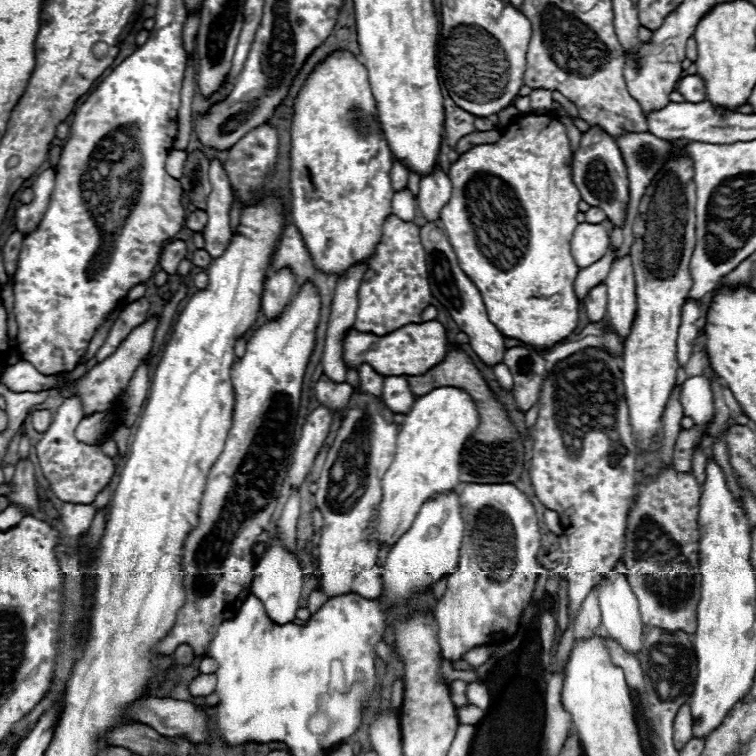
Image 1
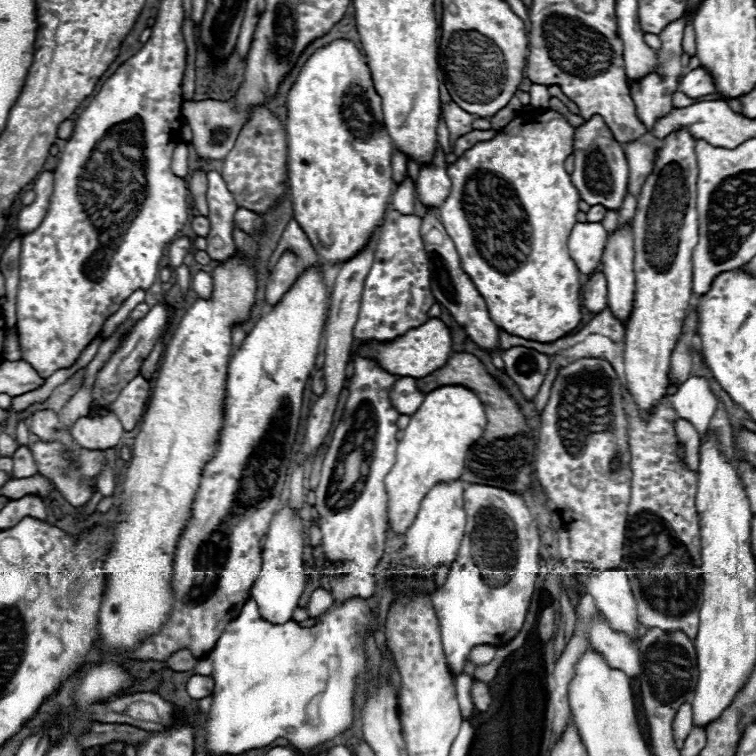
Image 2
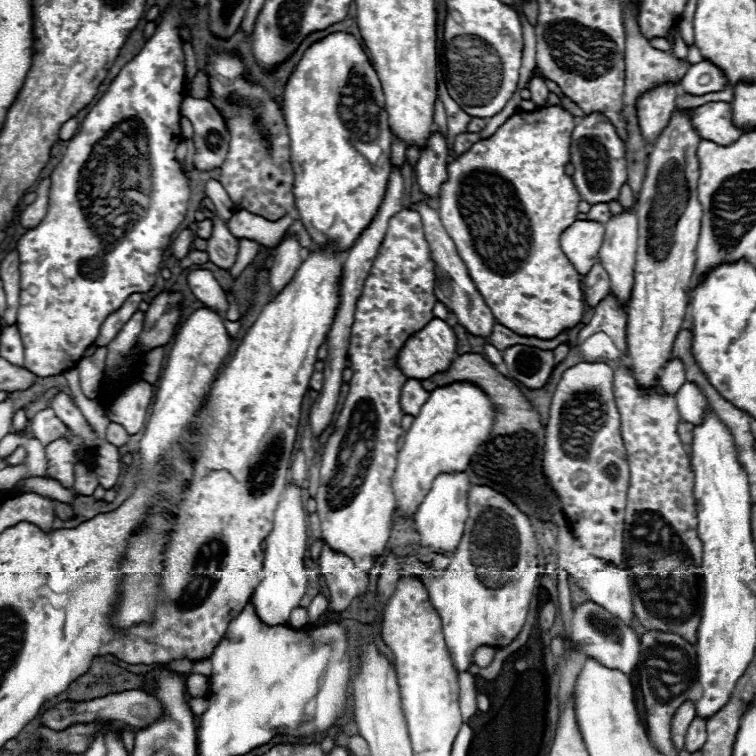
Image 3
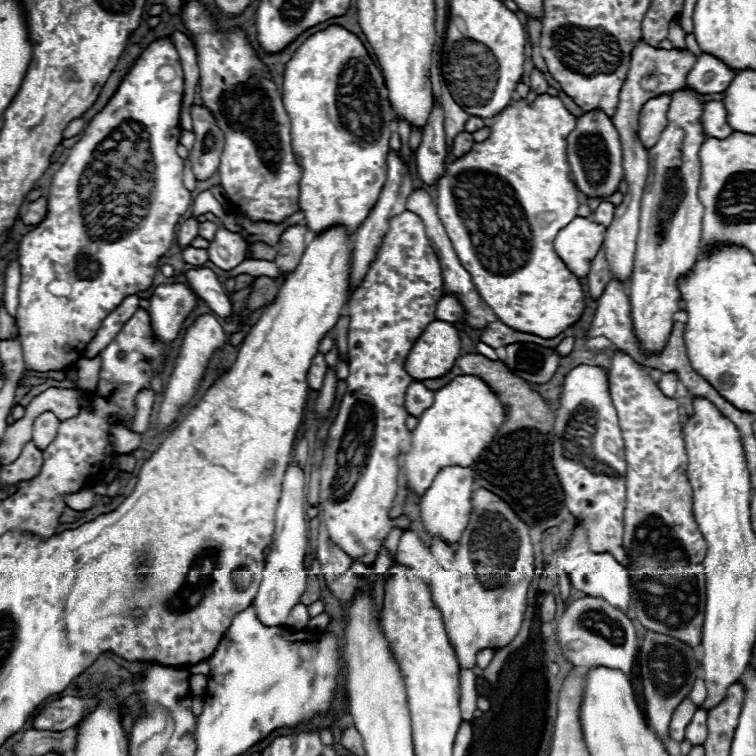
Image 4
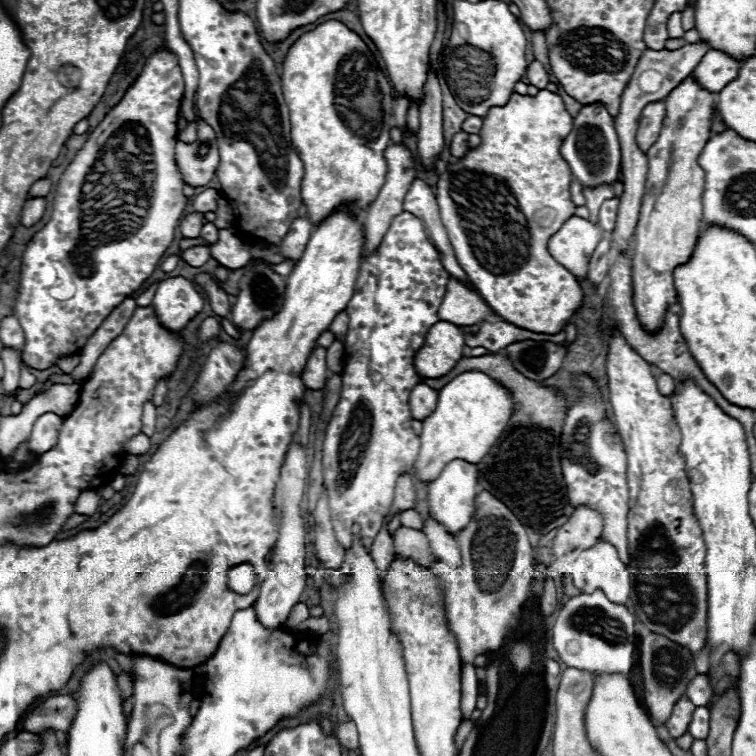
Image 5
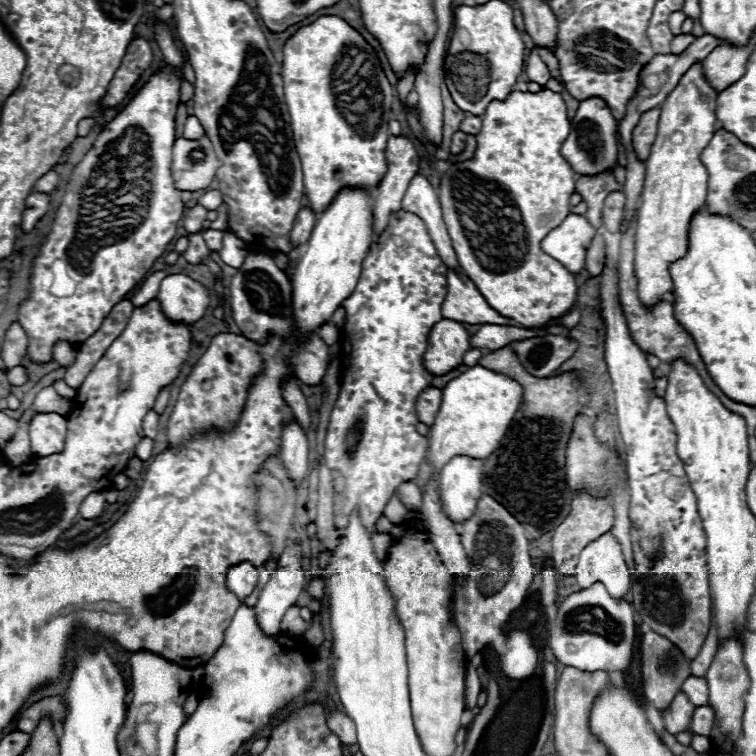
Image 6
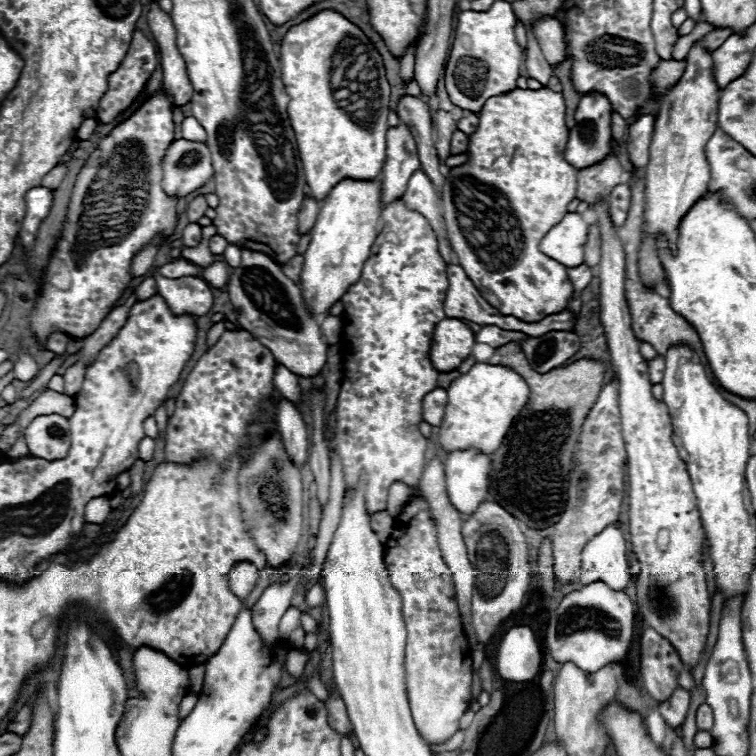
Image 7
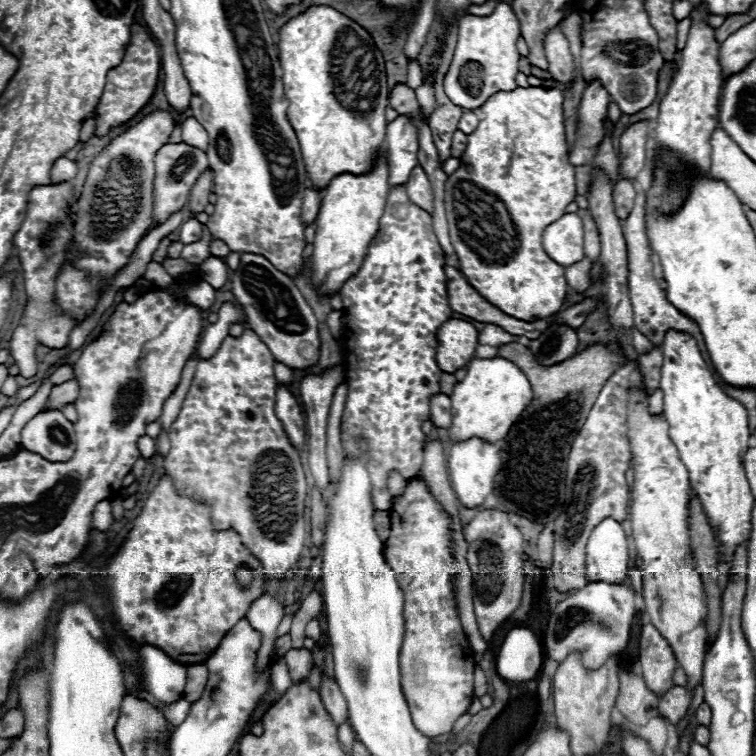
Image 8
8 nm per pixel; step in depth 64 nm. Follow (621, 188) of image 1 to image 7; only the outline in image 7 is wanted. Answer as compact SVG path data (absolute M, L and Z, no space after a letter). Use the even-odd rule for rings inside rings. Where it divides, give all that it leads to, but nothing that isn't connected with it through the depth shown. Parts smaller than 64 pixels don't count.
M590 92L580 98L576 108L576 126L570 130L570 138L564 150L564 158L578 170L602 162L612 152L612 108L604 94Z

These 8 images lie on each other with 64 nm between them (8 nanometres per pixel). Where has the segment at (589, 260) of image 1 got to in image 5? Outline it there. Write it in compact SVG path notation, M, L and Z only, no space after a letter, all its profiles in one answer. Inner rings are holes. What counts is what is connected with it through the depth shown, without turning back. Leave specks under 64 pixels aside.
M572 216L548 240L548 250L574 276L584 278L588 274L588 260L600 240L602 240L600 226L580 216Z

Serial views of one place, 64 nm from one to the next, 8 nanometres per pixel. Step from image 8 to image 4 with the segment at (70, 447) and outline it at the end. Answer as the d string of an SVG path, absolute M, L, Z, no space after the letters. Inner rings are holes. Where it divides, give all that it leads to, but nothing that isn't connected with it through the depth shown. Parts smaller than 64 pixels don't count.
M42 412L36 420L34 420L34 428L32 428L32 440L36 442L36 446L40 450L44 450L58 434L58 426L60 420L52 414L52 412Z

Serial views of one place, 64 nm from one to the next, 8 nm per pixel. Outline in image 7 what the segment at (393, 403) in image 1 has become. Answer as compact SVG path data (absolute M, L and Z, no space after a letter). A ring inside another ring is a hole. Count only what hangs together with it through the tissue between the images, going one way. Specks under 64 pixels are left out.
M436 388L436 390L428 392L422 400L422 420L428 422L430 426L438 426L442 422L442 416L444 416L446 402L448 402L446 390Z

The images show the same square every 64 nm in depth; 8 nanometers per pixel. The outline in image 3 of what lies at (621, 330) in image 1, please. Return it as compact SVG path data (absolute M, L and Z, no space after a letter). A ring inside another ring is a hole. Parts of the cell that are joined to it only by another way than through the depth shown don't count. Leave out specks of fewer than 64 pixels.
M636 210L620 214L606 222L606 236L600 248L600 262L610 278L610 292L622 306L628 304L634 286L634 256L636 256L638 220Z

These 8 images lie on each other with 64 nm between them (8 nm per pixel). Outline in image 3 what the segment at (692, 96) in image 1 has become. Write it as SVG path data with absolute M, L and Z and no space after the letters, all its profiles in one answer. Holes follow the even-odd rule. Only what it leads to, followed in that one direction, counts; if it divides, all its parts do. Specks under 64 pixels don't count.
M702 60L702 62L688 68L688 72L680 80L680 84L682 84L682 90L686 94L702 96L702 94L708 94L708 92L724 90L726 78L712 62Z

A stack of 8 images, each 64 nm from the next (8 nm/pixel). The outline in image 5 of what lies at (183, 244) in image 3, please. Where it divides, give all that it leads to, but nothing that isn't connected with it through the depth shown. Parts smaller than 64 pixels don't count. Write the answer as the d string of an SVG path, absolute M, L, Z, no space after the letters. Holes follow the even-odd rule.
M186 214L180 222L180 234L182 238L198 238L200 236L200 228L202 228L202 218L204 214Z

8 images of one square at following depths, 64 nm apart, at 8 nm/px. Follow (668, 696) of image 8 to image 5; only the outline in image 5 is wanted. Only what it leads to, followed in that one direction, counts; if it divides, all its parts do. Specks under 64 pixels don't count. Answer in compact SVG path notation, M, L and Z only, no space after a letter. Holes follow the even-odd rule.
M682 696L682 698L674 704L674 710L672 710L672 714L670 714L668 722L666 722L666 728L668 728L668 732L670 732L672 738L680 738L682 734L686 734L688 724L690 724L690 720L692 720L694 708L696 708L696 706L694 706L686 696Z

